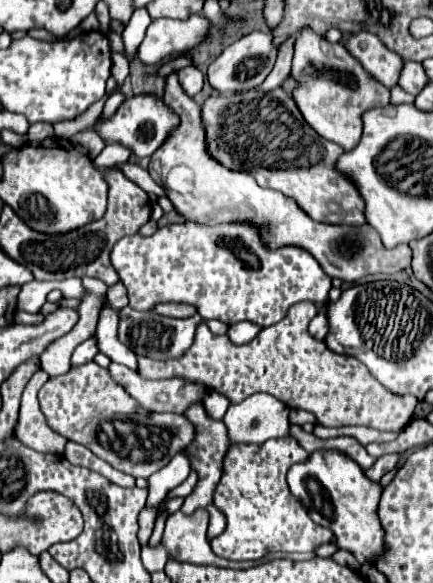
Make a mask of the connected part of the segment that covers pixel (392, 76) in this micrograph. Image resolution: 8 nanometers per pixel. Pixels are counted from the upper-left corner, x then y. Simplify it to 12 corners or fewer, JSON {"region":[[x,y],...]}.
{"region":[[344,33],[346,49],[388,89],[402,59],[374,33]]}

